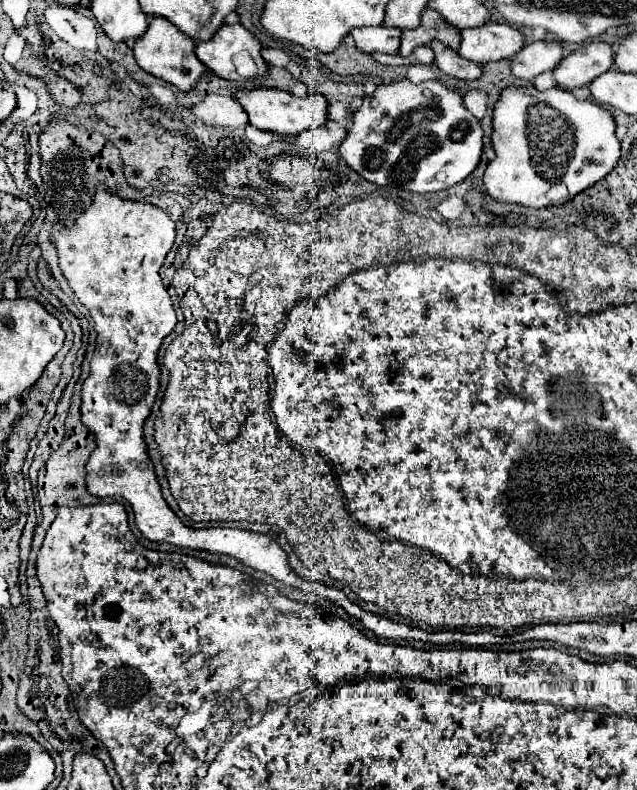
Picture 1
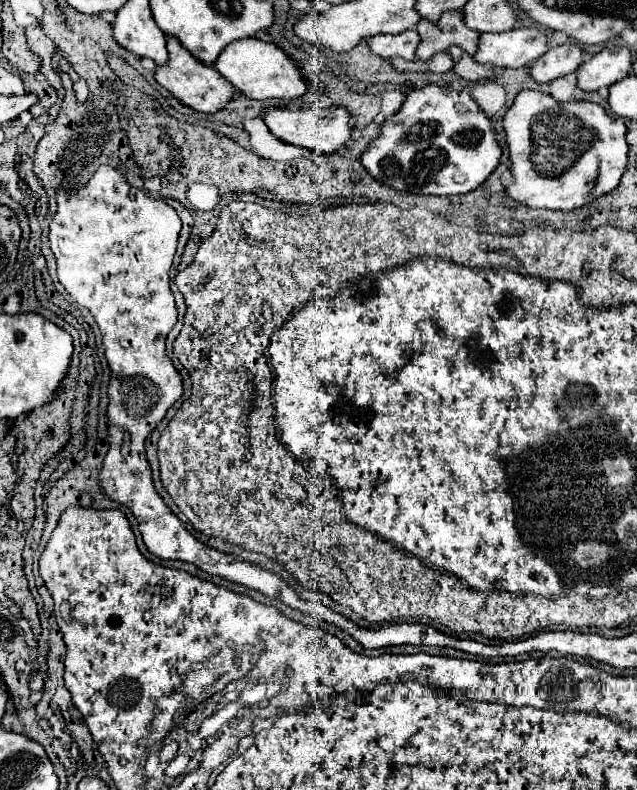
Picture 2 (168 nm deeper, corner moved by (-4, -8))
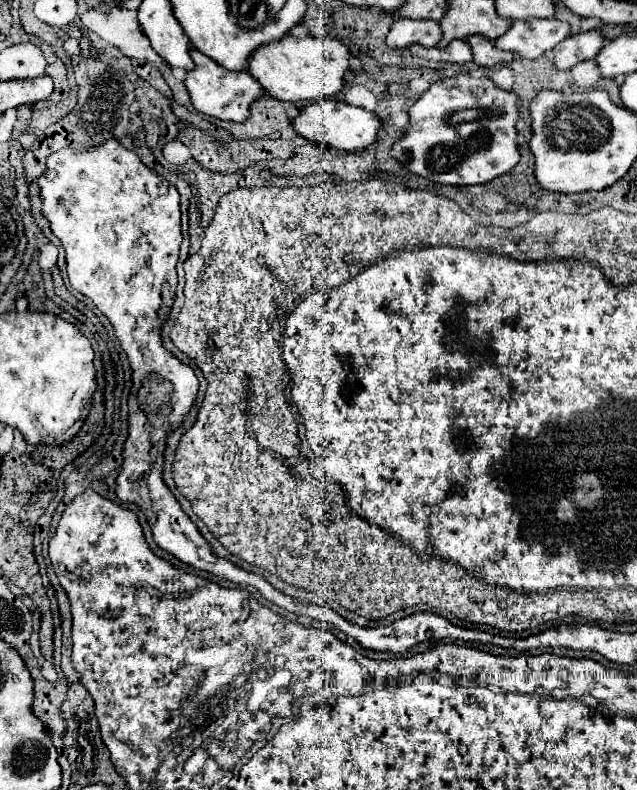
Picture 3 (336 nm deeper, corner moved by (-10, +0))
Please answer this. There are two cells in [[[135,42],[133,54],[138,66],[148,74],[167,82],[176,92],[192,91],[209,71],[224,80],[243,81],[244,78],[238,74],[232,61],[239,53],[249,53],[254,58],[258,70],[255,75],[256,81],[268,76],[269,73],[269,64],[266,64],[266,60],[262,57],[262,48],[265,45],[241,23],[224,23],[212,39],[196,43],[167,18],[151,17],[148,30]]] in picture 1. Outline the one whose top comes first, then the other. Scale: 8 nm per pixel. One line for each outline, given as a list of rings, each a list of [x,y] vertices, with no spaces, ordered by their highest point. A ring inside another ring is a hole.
[[[151,17],[146,33],[135,40],[133,54],[138,66],[167,82],[176,92],[190,92],[200,82],[200,79],[209,72],[209,69],[196,56],[197,43],[178,30],[167,18]]]
[[[224,23],[212,39],[197,43],[195,53],[211,73],[224,80],[236,82],[243,81],[244,78],[238,74],[232,60],[239,53],[249,53],[257,66],[258,71],[255,75],[257,81],[269,73],[269,64],[266,64],[266,60],[262,57],[264,46],[259,38],[241,23]]]

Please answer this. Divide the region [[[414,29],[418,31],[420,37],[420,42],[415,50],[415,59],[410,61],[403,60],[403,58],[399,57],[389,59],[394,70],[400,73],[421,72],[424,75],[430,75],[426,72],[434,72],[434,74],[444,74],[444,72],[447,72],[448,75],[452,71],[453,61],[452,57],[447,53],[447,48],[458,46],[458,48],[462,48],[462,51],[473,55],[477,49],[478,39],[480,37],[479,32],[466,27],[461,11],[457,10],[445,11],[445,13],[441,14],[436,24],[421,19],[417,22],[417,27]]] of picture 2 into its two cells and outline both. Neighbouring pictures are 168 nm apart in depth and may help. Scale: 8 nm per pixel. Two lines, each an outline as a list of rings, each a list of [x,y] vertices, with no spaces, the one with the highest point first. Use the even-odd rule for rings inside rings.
[[[445,11],[438,23],[421,19],[417,22],[420,42],[415,50],[415,59],[429,60],[438,52],[447,51],[450,46],[458,46],[468,54],[475,54],[480,33],[467,28],[461,11]]]
[[[447,51],[438,52],[432,56],[429,60],[403,60],[403,58],[389,59],[394,70],[404,73],[422,73],[424,75],[430,75],[426,72],[434,72],[434,74],[450,74],[453,67],[452,57],[450,57]]]

